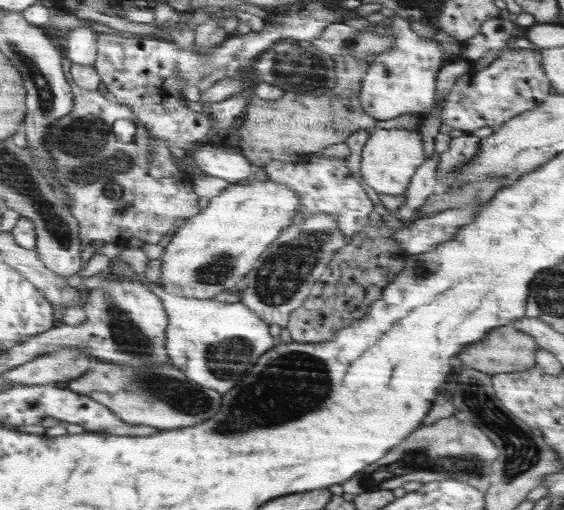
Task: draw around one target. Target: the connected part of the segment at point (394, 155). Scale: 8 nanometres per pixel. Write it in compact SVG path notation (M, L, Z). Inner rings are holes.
M419 125L413 130L374 128L369 132L361 153L359 173L362 181L377 195L405 194L415 169L425 161Z

